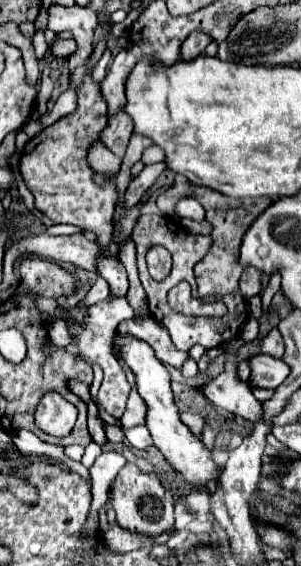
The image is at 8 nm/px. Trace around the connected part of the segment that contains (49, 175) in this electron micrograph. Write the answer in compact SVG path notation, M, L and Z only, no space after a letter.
M87 75L77 87L77 109L57 123L45 127L39 135L29 139L25 145L19 171L27 189L35 197L35 207L47 215L53 223L71 223L97 235L97 243L103 251L109 247L113 237L113 211L117 203L115 183L95 185L91 181L91 167L87 165L87 147L97 141L99 133L107 125L107 103L101 97L101 87Z

